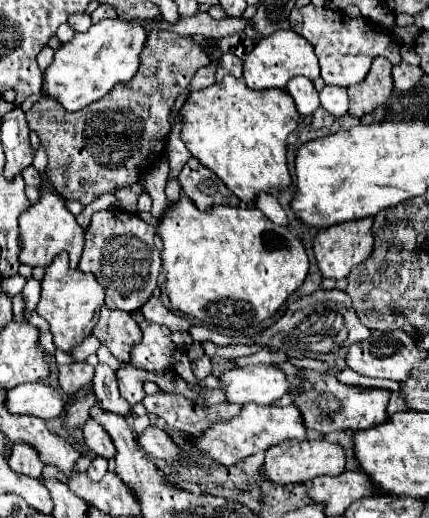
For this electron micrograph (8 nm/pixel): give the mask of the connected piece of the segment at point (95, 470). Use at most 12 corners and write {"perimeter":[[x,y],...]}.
{"perimeter":[[95,457],[87,473],[101,481],[107,473],[107,459]]}

